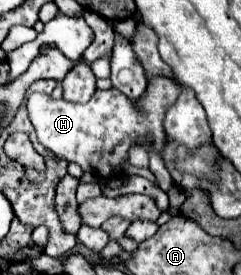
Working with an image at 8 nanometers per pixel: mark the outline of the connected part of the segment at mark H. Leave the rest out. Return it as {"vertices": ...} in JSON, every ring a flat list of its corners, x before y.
{"vertices":[[153,75,149,77,147,89,137,99,137,103,123,95,119,89,97,89,95,95,83,105,63,99,55,101,43,93,31,93,27,99,27,107,37,139,45,145,45,149,53,151,65,161,77,163,83,171,91,171,105,181,123,173,133,145,145,147,147,153,155,151,163,157,163,149,169,145,163,117,167,107,177,101,179,93,181,87,175,85,173,79]]}

